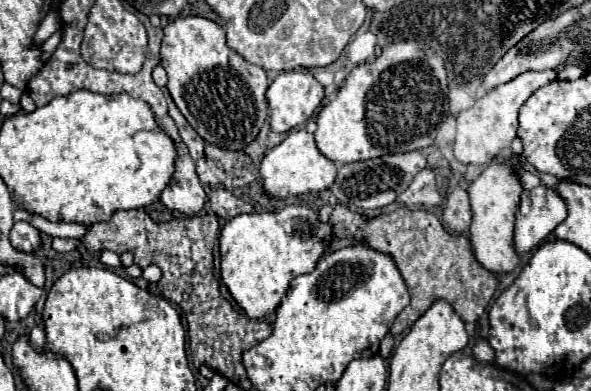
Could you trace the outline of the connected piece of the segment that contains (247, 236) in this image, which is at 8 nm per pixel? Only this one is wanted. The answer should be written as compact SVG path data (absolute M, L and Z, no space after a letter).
M288 205L274 213L238 215L220 231L222 281L250 319L262 319L276 311L294 277L314 271L332 239L330 223L320 223L318 215L304 205Z

